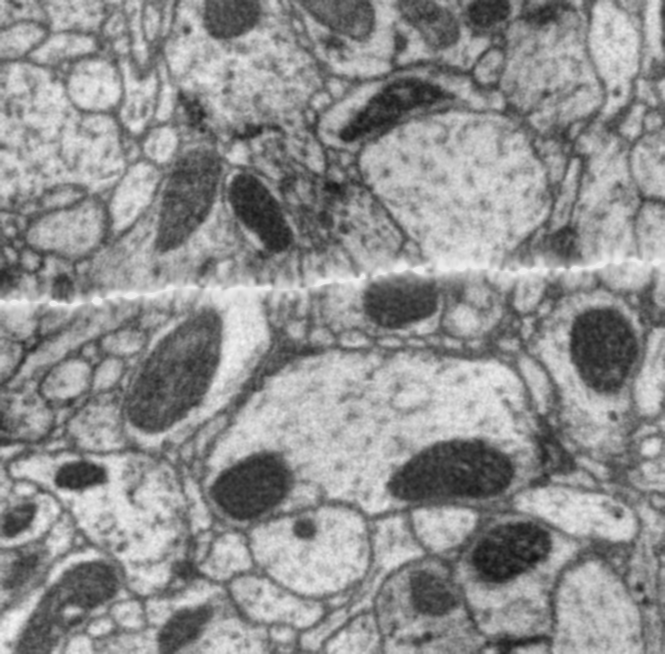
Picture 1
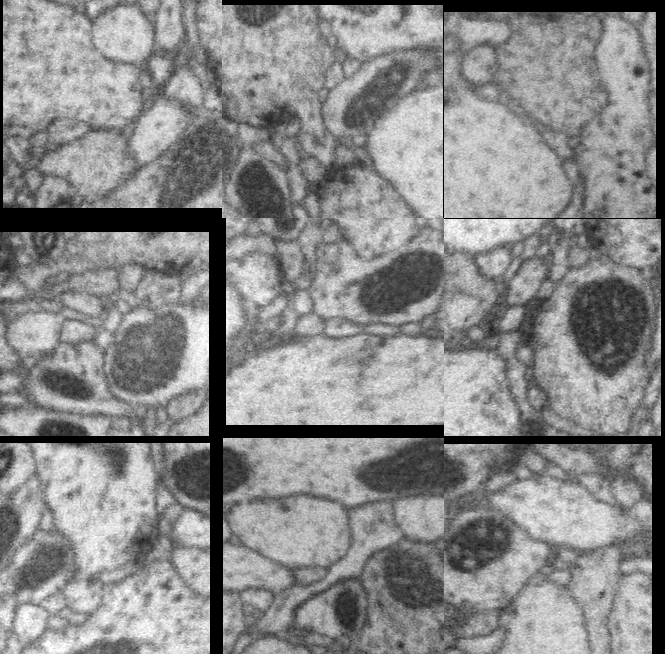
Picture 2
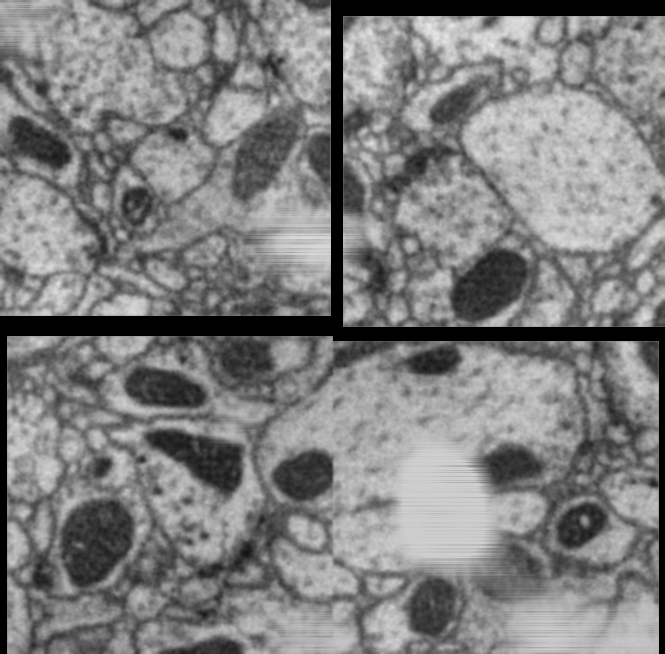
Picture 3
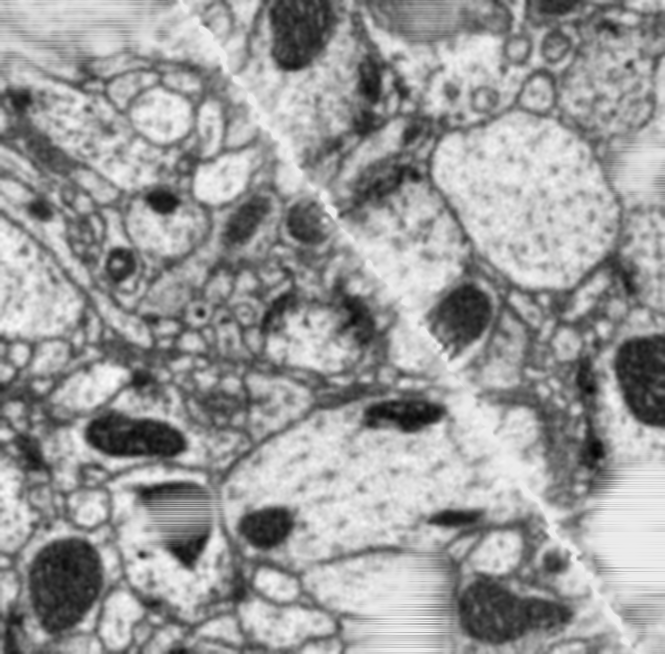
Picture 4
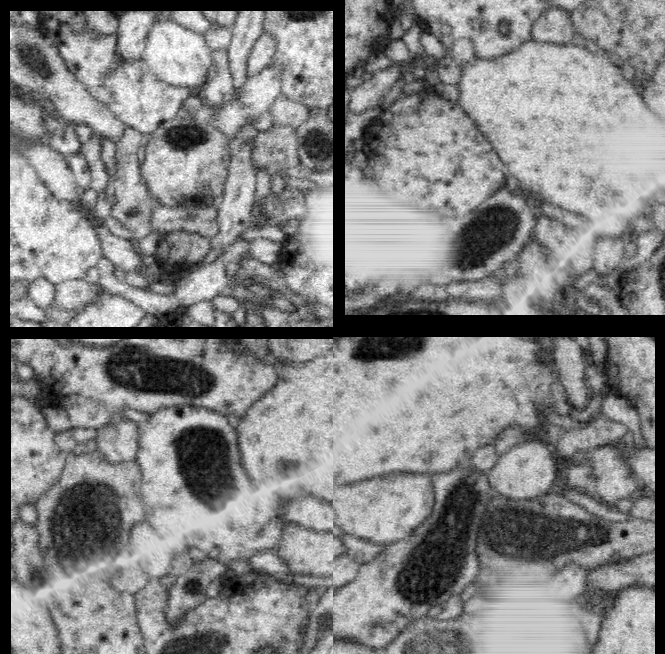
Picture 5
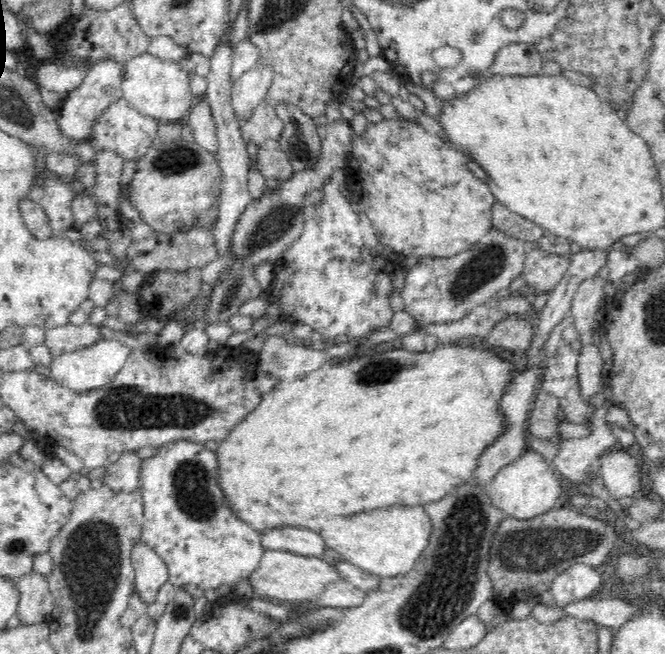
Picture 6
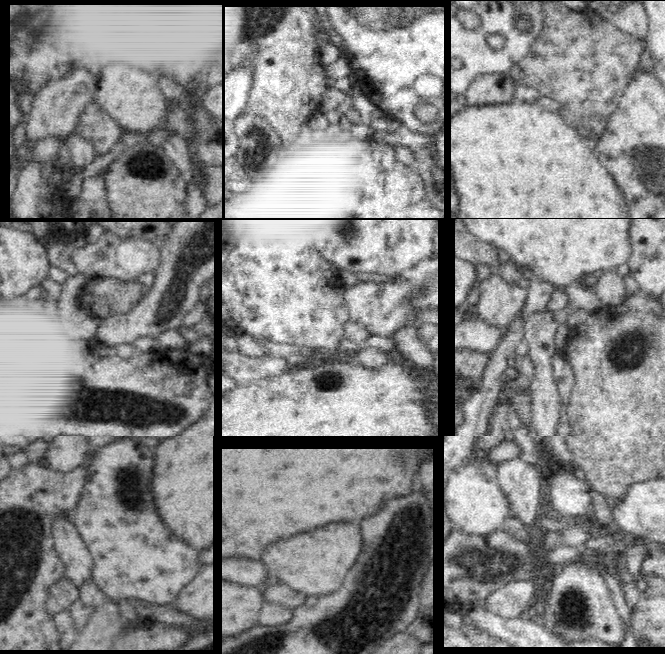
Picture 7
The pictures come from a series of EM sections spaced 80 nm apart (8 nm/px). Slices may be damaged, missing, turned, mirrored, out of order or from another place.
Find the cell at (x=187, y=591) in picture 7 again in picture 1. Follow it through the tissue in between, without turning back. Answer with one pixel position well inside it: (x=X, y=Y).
(x=260, y=600)

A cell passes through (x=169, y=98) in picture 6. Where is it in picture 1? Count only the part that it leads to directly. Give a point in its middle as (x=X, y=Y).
(x=93, y=86)

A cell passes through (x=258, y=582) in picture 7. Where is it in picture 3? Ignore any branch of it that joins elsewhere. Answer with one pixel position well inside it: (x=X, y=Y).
(x=309, y=535)

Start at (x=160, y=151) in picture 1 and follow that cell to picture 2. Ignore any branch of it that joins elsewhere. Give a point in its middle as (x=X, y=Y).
(x=183, y=85)

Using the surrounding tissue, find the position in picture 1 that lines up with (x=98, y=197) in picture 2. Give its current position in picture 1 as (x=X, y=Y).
(x=92, y=257)

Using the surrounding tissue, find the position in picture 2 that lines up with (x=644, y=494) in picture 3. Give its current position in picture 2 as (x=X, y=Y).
(x=557, y=508)

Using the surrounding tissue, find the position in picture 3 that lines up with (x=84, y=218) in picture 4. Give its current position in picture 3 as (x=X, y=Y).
(x=97, y=158)

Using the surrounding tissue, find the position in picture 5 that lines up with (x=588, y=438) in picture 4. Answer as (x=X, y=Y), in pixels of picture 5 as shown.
(x=607, y=359)

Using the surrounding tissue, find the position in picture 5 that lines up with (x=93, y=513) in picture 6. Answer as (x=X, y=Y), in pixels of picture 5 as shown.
(x=88, y=474)

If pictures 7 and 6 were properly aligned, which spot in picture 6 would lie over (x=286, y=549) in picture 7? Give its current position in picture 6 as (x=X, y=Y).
(x=345, y=528)

